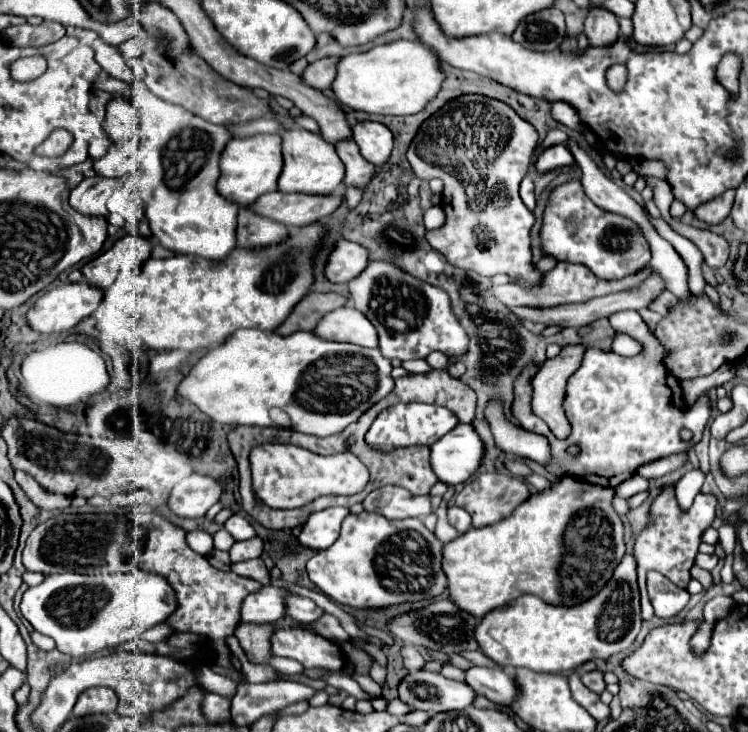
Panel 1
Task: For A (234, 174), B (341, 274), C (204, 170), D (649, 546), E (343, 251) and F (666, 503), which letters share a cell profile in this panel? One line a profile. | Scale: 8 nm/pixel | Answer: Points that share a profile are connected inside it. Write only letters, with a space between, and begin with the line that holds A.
A
B E
C
D F

